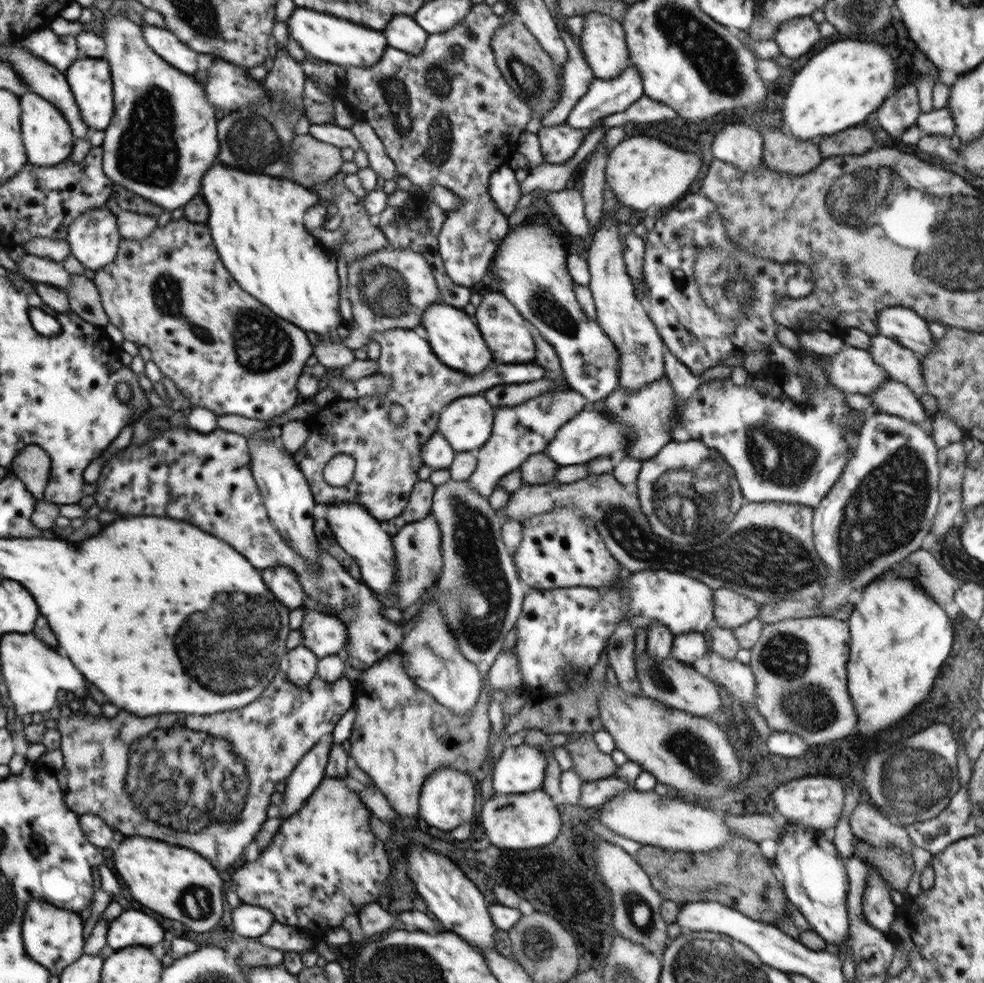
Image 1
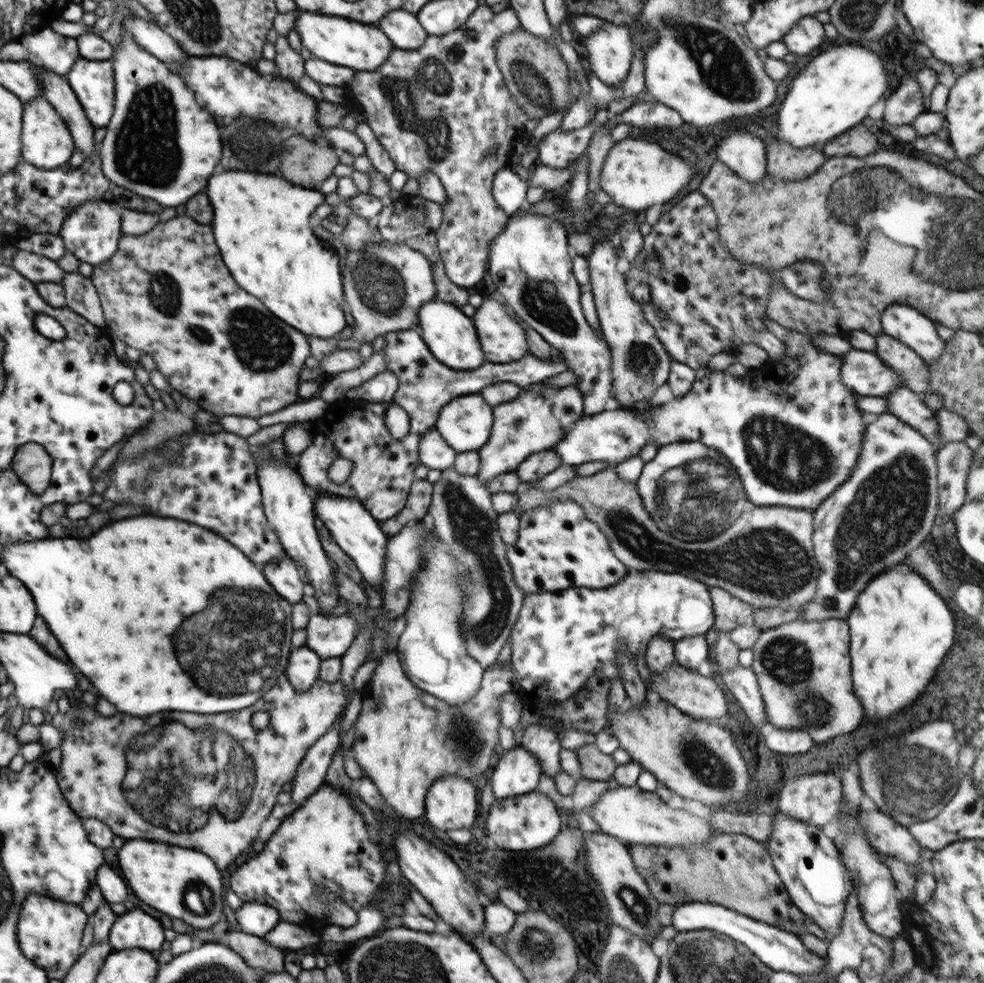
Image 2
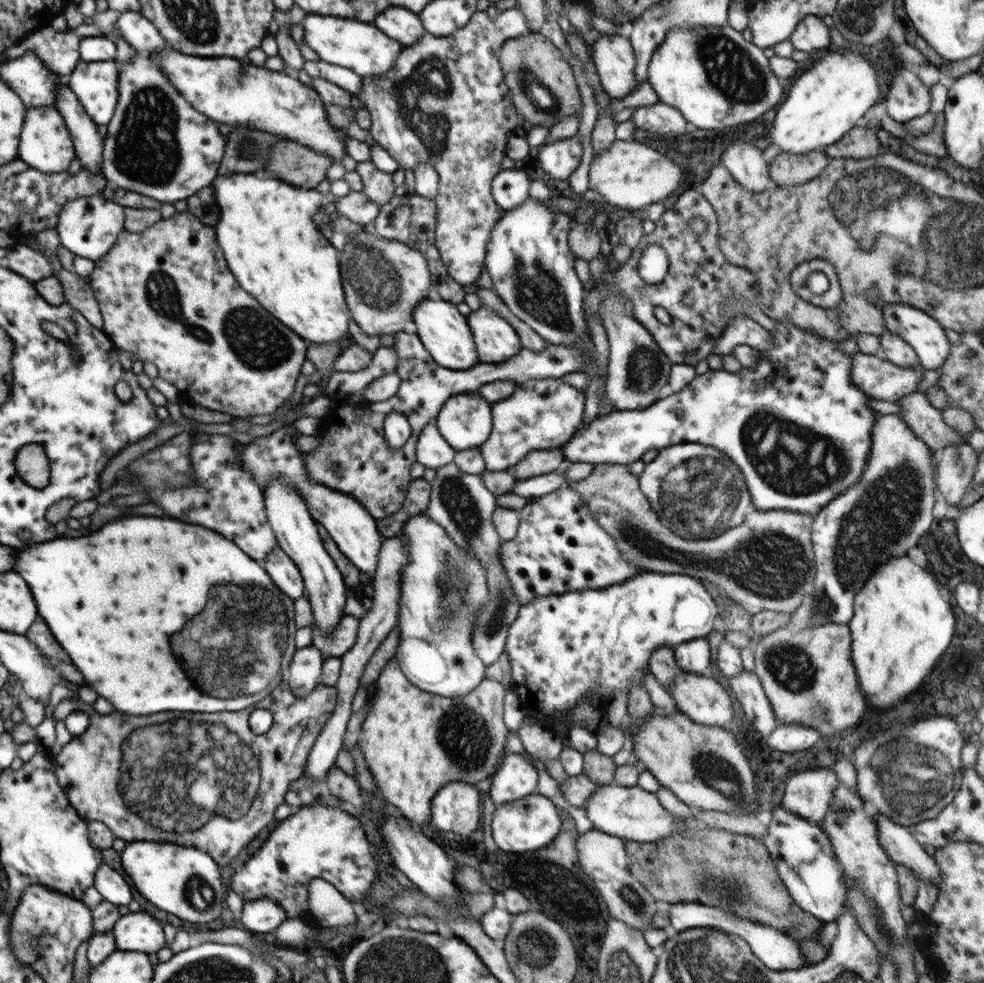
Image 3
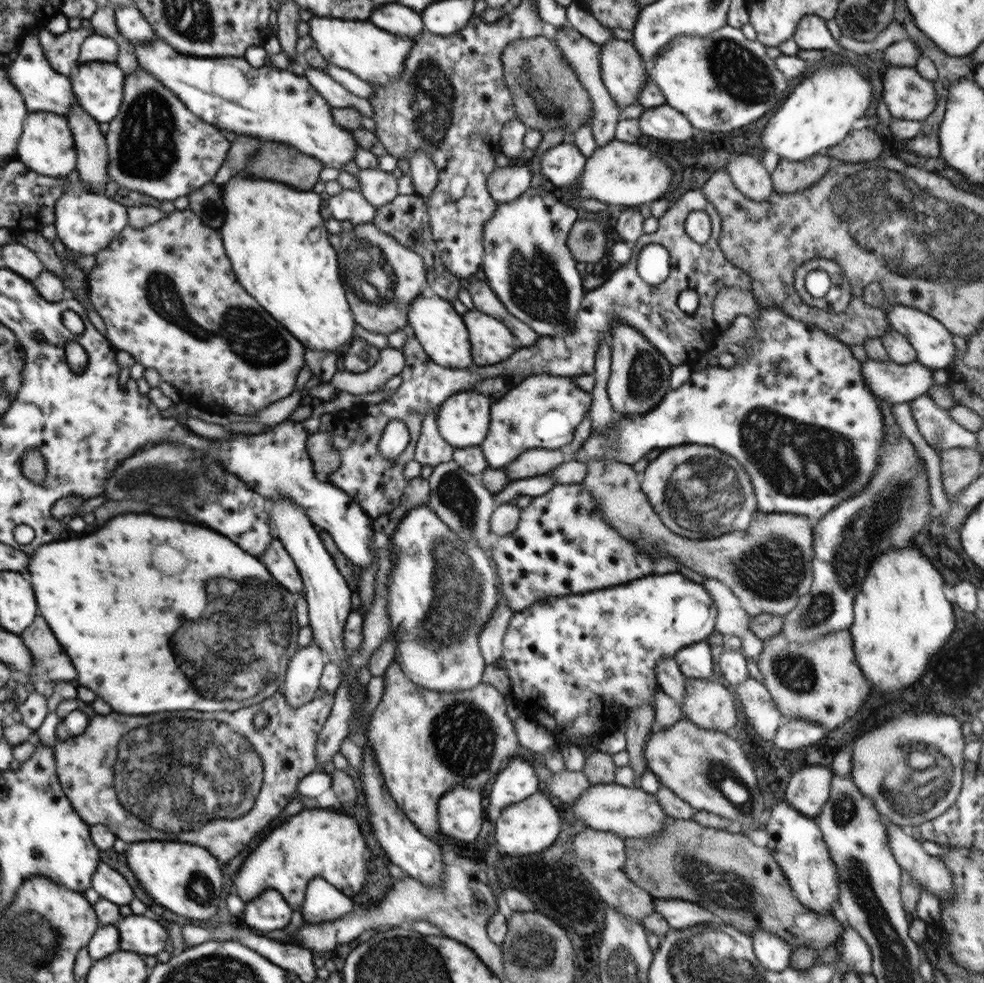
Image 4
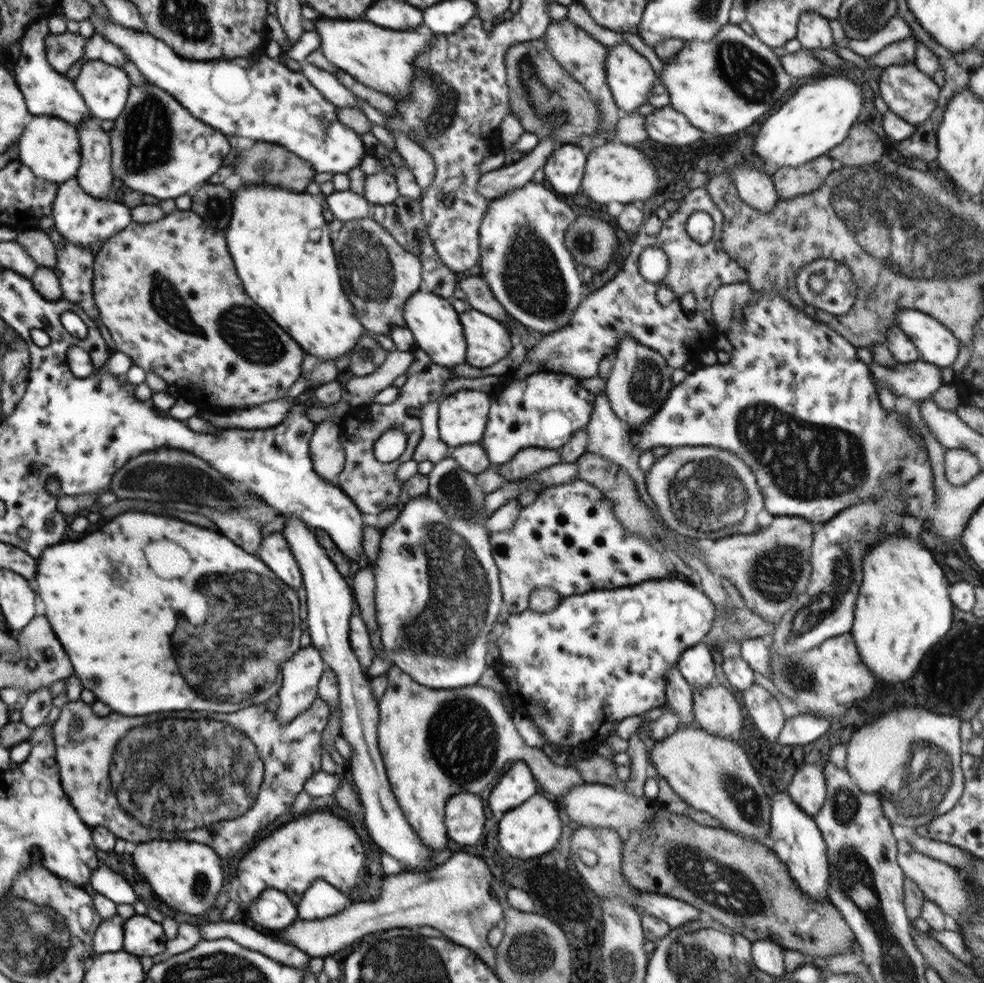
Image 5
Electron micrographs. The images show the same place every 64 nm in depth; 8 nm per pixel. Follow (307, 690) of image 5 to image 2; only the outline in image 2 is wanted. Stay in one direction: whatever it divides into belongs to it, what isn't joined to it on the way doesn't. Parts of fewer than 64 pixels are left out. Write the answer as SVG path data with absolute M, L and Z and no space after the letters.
M309 646L293 648L285 675L296 692L306 692L319 678L321 658Z

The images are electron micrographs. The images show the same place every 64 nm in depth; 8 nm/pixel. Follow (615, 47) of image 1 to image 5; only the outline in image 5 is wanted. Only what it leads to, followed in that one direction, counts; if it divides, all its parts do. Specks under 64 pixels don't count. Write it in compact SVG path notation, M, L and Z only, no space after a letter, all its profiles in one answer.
M624 42L608 47L607 83L615 103L623 114L631 114L648 103L658 77L644 56Z

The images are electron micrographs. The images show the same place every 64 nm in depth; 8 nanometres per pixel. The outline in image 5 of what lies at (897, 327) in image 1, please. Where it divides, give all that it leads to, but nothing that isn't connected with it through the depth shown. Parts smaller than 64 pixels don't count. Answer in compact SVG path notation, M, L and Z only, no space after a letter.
M903 308L897 312L893 324L898 325L904 331L904 334L907 334L912 339L912 342L921 354L920 360L949 371L958 356L959 340L947 326L944 326L944 323L938 322L938 320L932 318L930 314L924 314L919 310Z

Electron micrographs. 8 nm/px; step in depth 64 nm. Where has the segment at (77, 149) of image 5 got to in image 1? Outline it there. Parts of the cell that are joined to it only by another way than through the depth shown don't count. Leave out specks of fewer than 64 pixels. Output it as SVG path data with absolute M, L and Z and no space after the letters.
M29 91L19 96L23 106L23 141L28 162L38 166L56 166L71 156L75 141L74 131L63 112L43 95Z

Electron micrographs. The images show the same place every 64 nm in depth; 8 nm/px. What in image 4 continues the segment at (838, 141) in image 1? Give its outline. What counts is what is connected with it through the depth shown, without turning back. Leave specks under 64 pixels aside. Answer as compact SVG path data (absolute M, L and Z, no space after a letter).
M866 126L862 130L852 129L845 140L832 145L826 152L831 158L838 158L845 162L874 161L883 156L882 140L876 131Z

